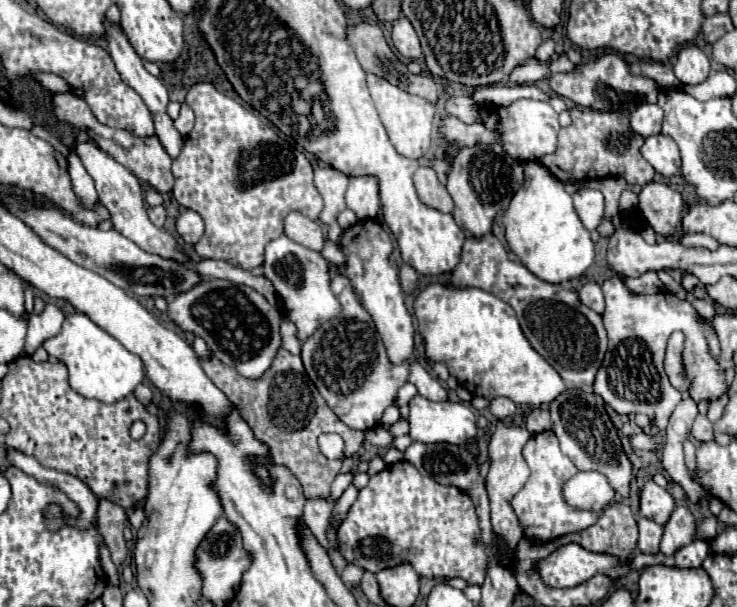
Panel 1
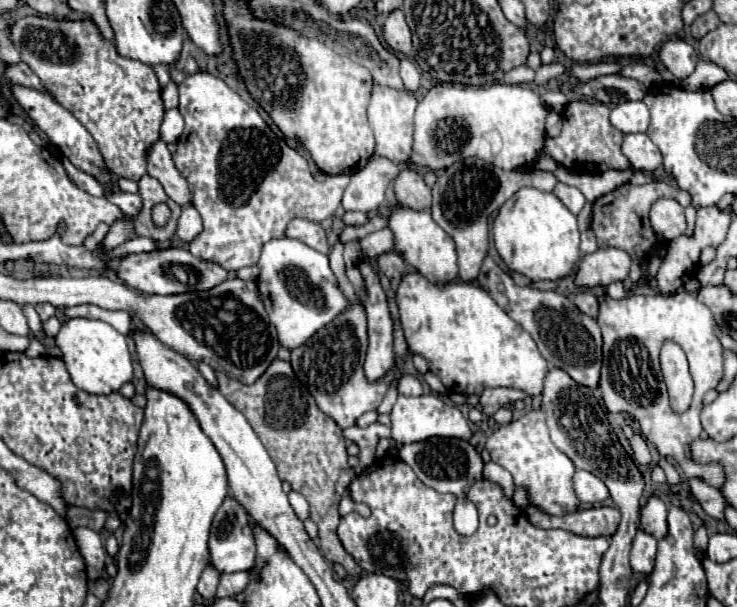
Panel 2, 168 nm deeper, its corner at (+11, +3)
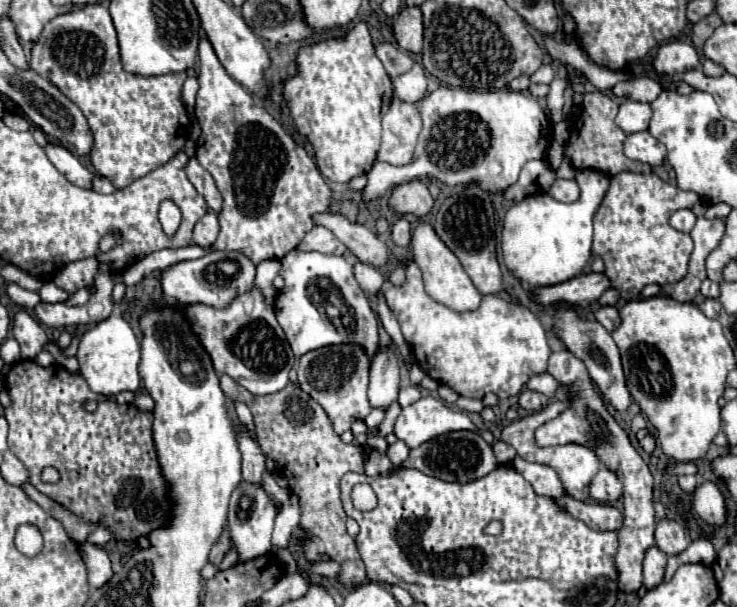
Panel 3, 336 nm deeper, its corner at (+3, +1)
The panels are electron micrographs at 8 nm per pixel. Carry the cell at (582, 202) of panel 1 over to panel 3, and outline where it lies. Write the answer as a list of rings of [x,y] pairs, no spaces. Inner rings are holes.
[[[557,178],[547,194],[559,202],[575,202],[579,198],[579,186],[575,180]]]

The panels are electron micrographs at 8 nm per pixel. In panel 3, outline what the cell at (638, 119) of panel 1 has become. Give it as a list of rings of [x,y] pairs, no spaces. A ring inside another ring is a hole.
[[[625,100],[619,106],[619,114],[615,118],[617,126],[625,134],[647,130],[649,128],[649,120],[651,120],[651,106],[643,104],[643,102],[637,102],[637,100]]]

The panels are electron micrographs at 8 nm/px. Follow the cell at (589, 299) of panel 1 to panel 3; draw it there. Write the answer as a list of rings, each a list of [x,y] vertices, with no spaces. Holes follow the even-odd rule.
[[[601,306],[601,308],[597,308],[597,310],[595,310],[595,318],[597,318],[597,322],[603,324],[605,330],[609,330],[609,332],[613,332],[613,330],[619,326],[619,322],[621,322],[619,312],[617,312],[615,306]]]

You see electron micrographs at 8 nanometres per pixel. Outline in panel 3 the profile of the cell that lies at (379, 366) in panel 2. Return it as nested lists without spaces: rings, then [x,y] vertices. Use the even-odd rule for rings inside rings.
[[[381,350],[371,360],[371,382],[369,382],[369,404],[379,410],[387,410],[399,392],[399,366],[397,354]]]

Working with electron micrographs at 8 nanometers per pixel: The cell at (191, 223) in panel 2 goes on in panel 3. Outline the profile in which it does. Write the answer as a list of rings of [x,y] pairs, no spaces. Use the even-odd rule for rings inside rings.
[[[211,210],[207,212],[195,226],[193,230],[193,242],[201,248],[209,248],[219,234],[219,222],[217,222],[217,214]]]

